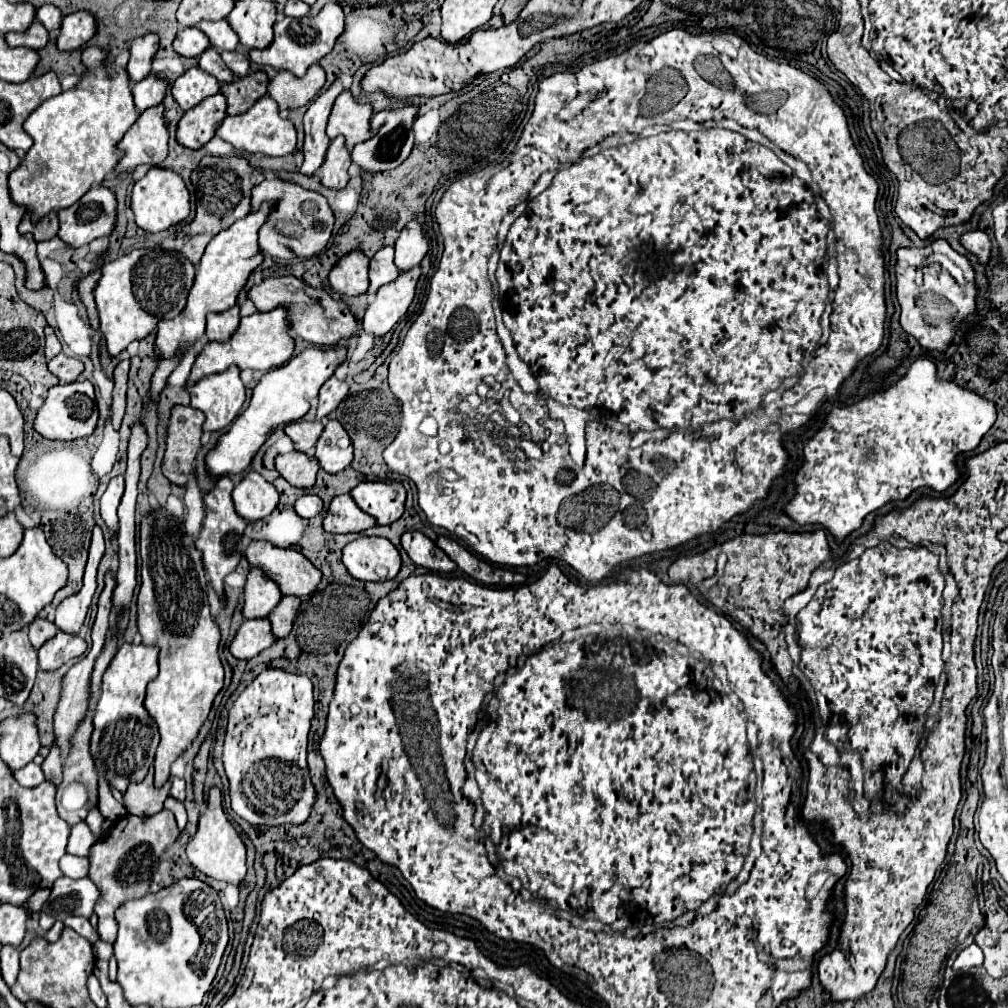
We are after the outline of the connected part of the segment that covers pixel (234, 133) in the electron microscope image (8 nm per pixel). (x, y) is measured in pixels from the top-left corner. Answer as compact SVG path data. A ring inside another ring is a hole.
M269 96L259 98L245 114L225 116L225 120L217 126L215 136L229 142L233 148L241 152L259 152L267 156L285 156L295 150L295 128L289 120L283 120L277 110L277 102Z

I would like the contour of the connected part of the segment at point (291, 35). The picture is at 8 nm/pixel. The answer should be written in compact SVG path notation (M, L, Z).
M329 2L321 8L321 12L317 16L283 18L281 22L277 22L273 44L265 50L251 50L249 58L255 64L271 66L277 70L289 70L297 78L301 78L311 64L319 62L323 56L327 56L333 50L333 44L341 32L343 32L343 10L339 4Z

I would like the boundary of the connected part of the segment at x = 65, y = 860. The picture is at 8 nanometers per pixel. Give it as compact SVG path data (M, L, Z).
M65 854L65 856L59 860L59 868L61 868L63 876L77 880L77 878L87 876L87 872L89 872L89 860L87 860L87 858L73 856L73 854Z

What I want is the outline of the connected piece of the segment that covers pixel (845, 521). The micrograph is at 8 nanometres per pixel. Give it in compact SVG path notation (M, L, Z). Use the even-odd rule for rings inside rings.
M917 358L907 374L891 388L877 391L850 406L836 407L828 414L817 434L803 444L803 464L795 474L795 496L785 504L783 512L799 526L821 524L837 542L843 542L853 530L861 528L867 514L883 508L887 502L905 500L919 488L945 492L953 486L961 478L957 456L975 450L993 422L995 404L991 400L955 382L941 380L929 358ZM805 492L813 494L811 504L801 498Z

